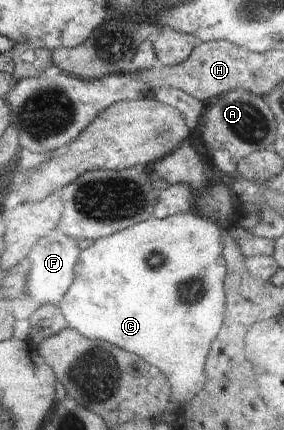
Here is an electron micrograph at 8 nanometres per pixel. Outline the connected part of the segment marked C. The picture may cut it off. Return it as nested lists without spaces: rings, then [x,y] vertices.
[[[187,211],[177,213],[177,216],[171,216],[171,218],[165,218],[165,220],[155,220],[153,218],[153,220],[141,222],[141,224],[134,224],[111,236],[96,240],[93,246],[81,251],[79,264],[75,266],[75,282],[59,301],[59,310],[67,318],[69,326],[85,338],[109,342],[109,344],[115,345],[120,349],[140,356],[143,360],[158,368],[167,377],[170,384],[170,389],[172,390],[171,400],[176,402],[179,407],[201,393],[204,386],[208,383],[209,378],[204,370],[204,362],[209,354],[212,342],[217,338],[224,322],[224,312],[226,310],[224,280],[227,274],[227,265],[222,255],[224,247],[222,240],[223,230],[225,229],[226,227],[214,220],[203,218],[203,214],[199,212]]]

